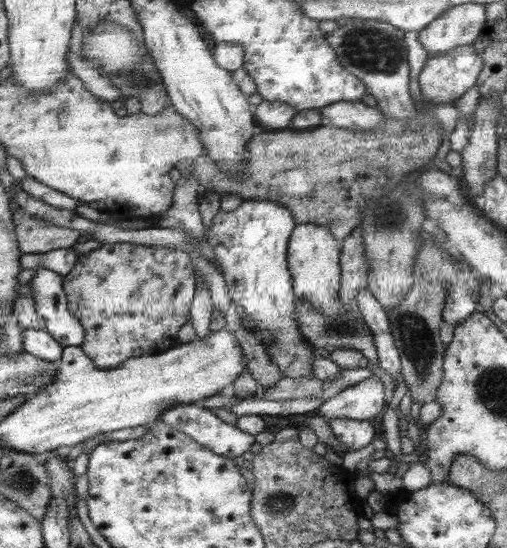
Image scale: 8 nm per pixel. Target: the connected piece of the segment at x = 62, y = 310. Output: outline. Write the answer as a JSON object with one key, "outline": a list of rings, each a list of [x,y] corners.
{"outline":[[[36,268],[28,273],[37,314],[45,321],[45,330],[63,347],[84,343],[84,325],[69,310],[64,279],[54,270]]]}

